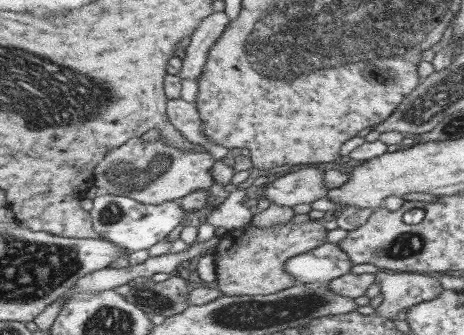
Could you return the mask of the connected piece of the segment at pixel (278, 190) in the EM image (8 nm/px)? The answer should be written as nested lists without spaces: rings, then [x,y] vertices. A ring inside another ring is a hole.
[[[307,167],[275,179],[261,191],[263,203],[293,208],[299,204],[310,204],[327,195],[329,188],[323,186],[323,172]]]

